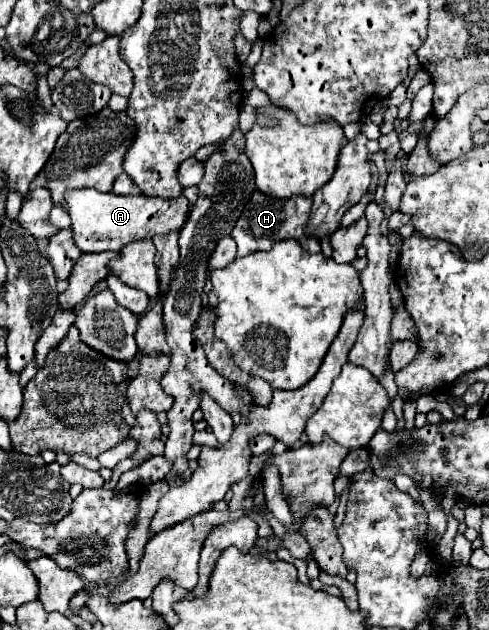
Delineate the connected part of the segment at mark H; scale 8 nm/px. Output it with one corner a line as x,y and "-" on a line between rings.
253,193
249,203
245,205
237,225
231,231
231,237
235,239
235,243
239,247
237,255
241,257
247,253
253,253
253,251
269,251
269,247
277,239
285,239
285,237
299,239
303,243
303,247
309,251
321,251
319,239
305,235
309,211
311,211
311,197
305,197
305,195
293,195
289,199
275,199
265,193

